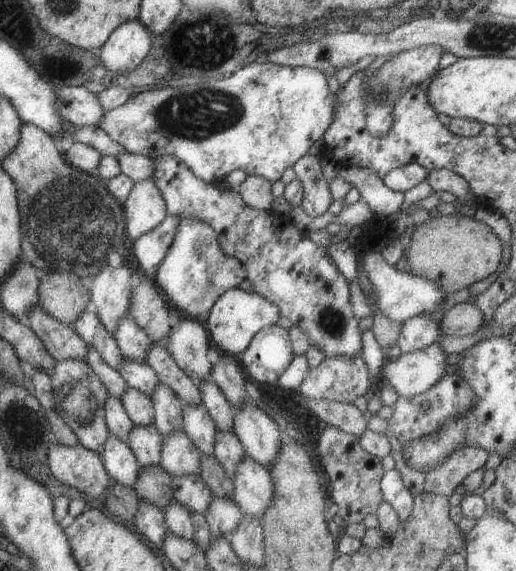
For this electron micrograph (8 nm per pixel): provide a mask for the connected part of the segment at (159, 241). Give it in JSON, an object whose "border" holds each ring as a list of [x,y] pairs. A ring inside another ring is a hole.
{"border":[[[167,214],[155,228],[133,240],[133,254],[147,278],[154,280],[157,267],[177,232],[177,224],[177,217]]]}

